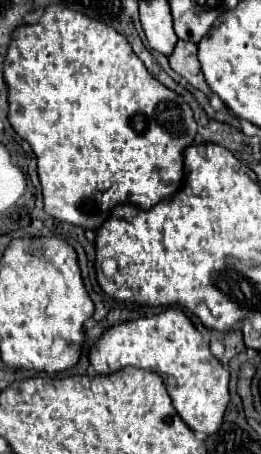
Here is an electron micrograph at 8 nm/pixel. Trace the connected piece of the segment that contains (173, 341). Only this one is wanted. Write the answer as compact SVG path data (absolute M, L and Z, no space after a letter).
M167 308L149 318L137 318L111 326L89 350L89 362L97 374L111 374L125 366L157 372L171 396L175 412L195 432L213 434L223 422L229 404L229 372L211 354L209 344L191 320L177 308Z

